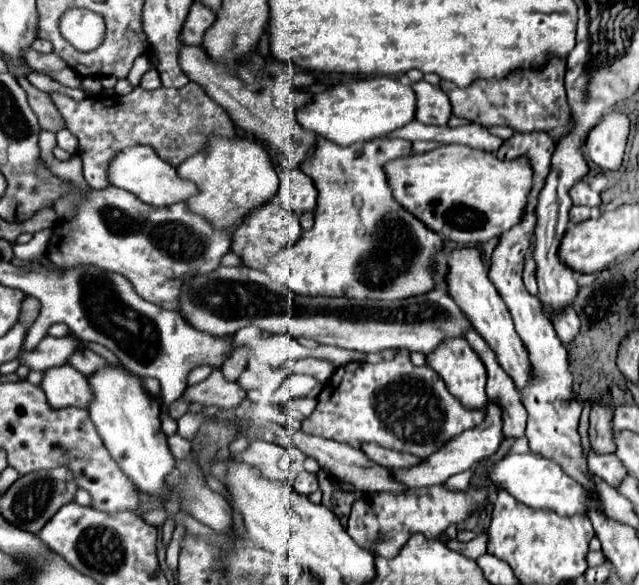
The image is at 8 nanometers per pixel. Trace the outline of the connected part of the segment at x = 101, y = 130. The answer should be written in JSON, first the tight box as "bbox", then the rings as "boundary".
{"bbox":[49,84,237,188],"boundary":[[[197,84],[183,88],[157,88],[143,90],[137,86],[127,96],[95,96],[75,102],[73,98],[51,92],[49,98],[61,112],[65,128],[79,140],[77,154],[83,160],[83,176],[91,188],[107,188],[107,164],[127,146],[151,146],[167,164],[177,168],[189,156],[201,152],[211,136],[235,138],[237,130],[231,118],[219,104],[215,104]]]}

